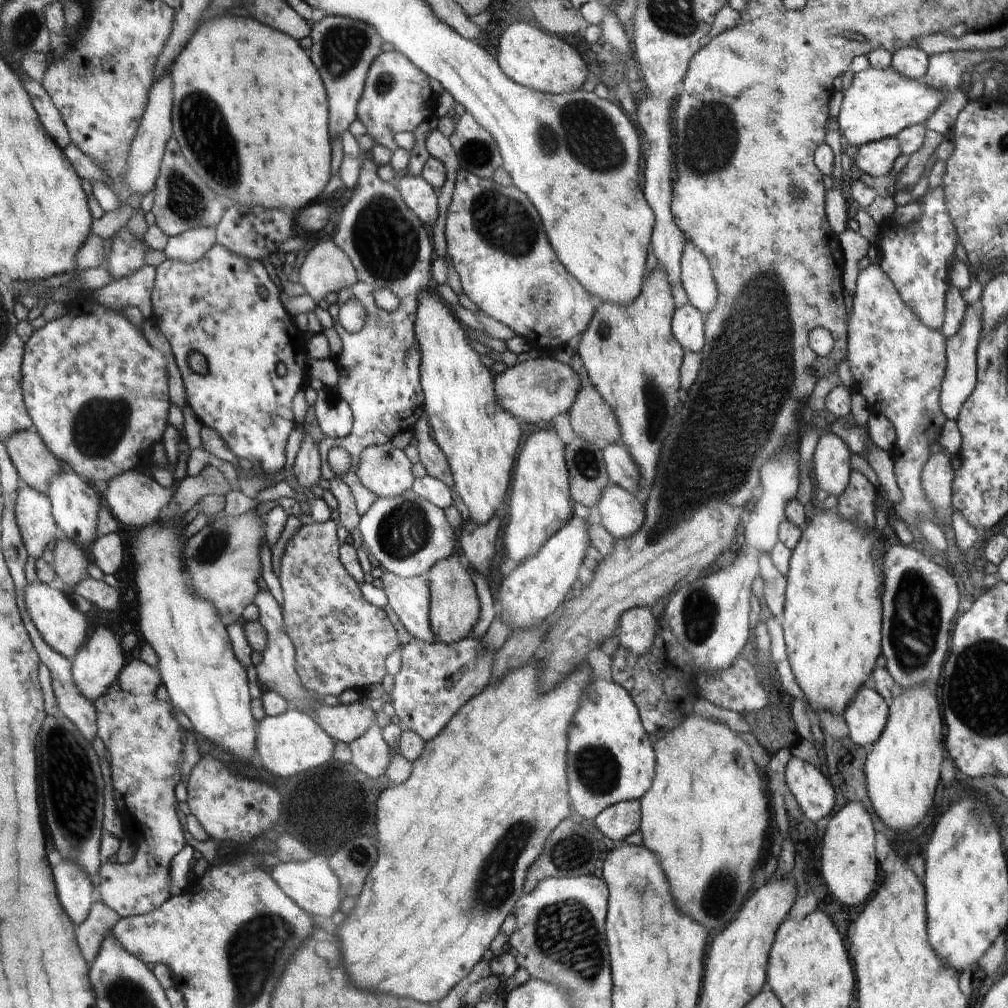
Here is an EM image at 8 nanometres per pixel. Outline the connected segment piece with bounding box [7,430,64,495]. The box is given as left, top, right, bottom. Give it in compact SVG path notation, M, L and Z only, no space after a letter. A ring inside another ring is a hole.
M26 430L12 436L7 445L22 480L48 495L52 478L56 478L56 474L64 474L64 464L48 448L43 435L38 430Z

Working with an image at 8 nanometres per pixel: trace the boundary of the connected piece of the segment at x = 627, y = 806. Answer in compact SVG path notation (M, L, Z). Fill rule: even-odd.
M639 800L619 802L604 809L591 822L610 840L623 842L639 829L641 824L641 804Z

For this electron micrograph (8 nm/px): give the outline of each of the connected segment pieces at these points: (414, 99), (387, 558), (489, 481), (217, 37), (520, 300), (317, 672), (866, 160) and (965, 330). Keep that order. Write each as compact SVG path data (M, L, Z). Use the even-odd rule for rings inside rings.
M382 51L370 65L366 75L365 87L358 101L357 119L366 126L367 135L372 136L374 144L382 144L394 152L398 144L394 142L394 126L400 128L418 128L424 118L424 100L430 100L433 91L430 90L430 80L423 70L415 65L400 51Z
M404 490L395 497L377 497L361 515L357 526L362 534L364 549L380 564L380 568L410 578L426 576L434 562L452 556L458 532L446 520L444 509L420 498L414 490Z
M432 287L424 290L419 298L418 320L415 321L416 342L420 345L420 382L424 382L423 398L426 400L428 424L440 450L447 456L454 476L456 492L470 512L470 519L476 524L486 524L495 515L504 502L506 488L510 484L510 472L514 454L520 446L520 426L508 410L504 410L492 390L492 374L480 364L478 354L468 346L466 332L456 314L450 312L436 296L432 296Z
M226 13L224 16L205 20L175 62L172 70L175 92L173 110L175 138L182 142L182 150L188 162L196 167L202 178L206 180L206 184L210 184L210 188L214 188L222 196L232 198L238 205L262 206L268 210L304 209L306 204L310 205L312 200L318 198L318 194L324 192L330 180L330 148L332 148L328 136L329 98L326 98L326 88L318 69L313 62L310 62L310 58L304 54L304 50L292 35L288 36L275 27L266 26L252 16L245 18Z
M459 167L444 228L450 265L458 273L466 296L484 314L506 324L540 351L560 351L573 336L586 332L596 313L592 304L594 296L558 262L546 240L536 208L516 186L508 188L494 182L493 178L478 178Z
M305 518L305 524L286 542L278 575L284 595L281 607L284 630L295 648L296 672L308 692L322 696L339 696L347 690L360 694L368 691L370 686L381 684L387 673L386 658L398 648L398 636L392 622L383 609L376 608L362 596L356 580L340 564L338 546L336 521L313 523Z
M896 137L883 138L882 141L870 142L866 146L860 146L852 151L852 160L856 166L867 172L870 176L888 176L892 162L898 158L899 140Z
M979 305L966 307L966 316L962 328L947 340L948 368L942 384L940 393L940 406L943 409L946 420L956 420L960 409L964 406L966 399L972 394L977 381L977 358L976 351L978 341L983 336L982 319Z

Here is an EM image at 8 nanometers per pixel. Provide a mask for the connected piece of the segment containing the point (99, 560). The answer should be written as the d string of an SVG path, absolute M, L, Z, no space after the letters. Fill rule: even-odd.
M118 532L98 537L92 546L91 555L97 566L107 575L117 575L123 564L123 551L127 536Z

